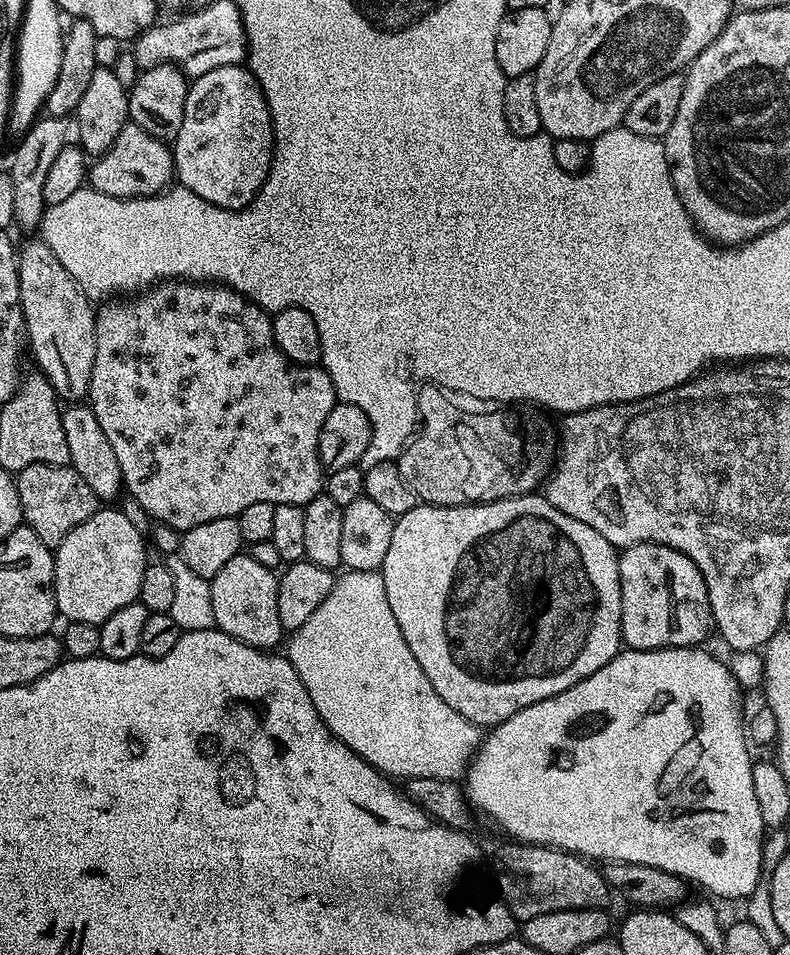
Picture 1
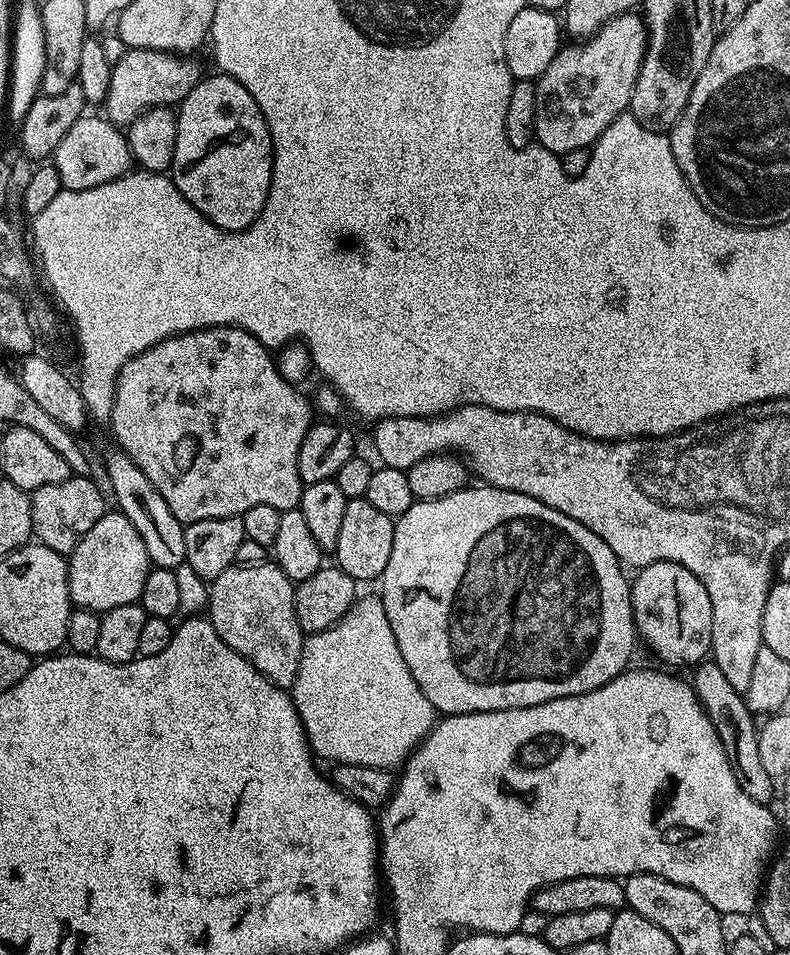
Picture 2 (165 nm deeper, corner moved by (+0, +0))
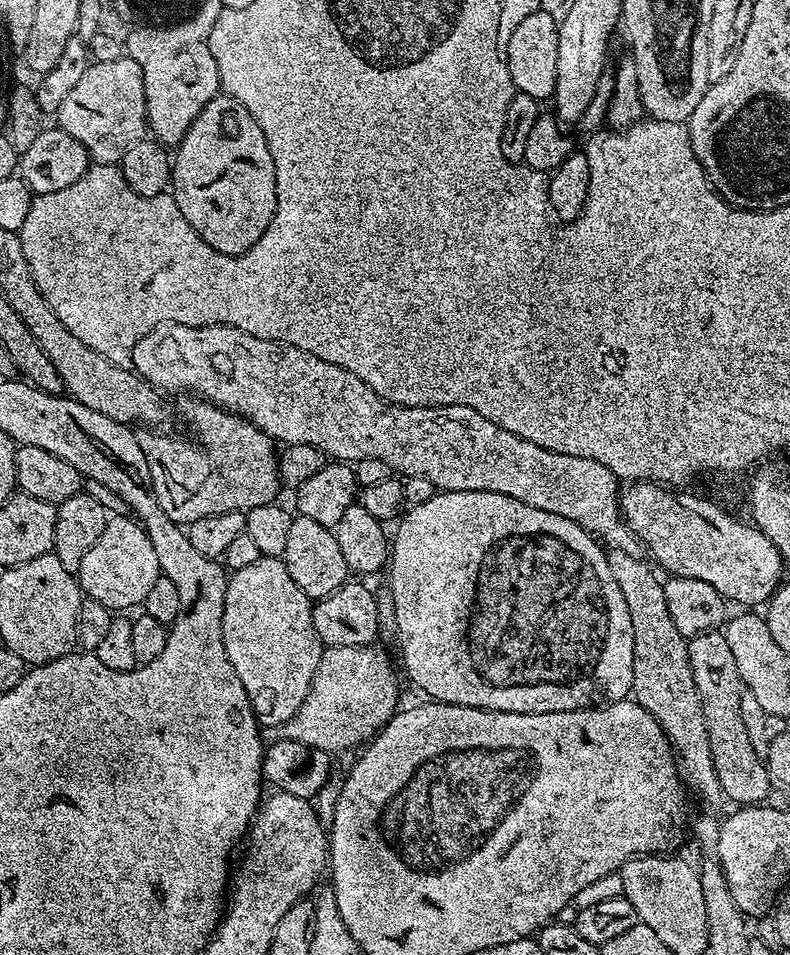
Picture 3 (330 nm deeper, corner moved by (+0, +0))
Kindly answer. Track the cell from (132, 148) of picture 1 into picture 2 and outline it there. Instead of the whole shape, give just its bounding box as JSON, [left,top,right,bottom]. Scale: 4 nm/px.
[50,116,134,191]

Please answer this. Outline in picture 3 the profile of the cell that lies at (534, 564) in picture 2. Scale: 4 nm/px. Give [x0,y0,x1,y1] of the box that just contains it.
[390,491,635,712]

